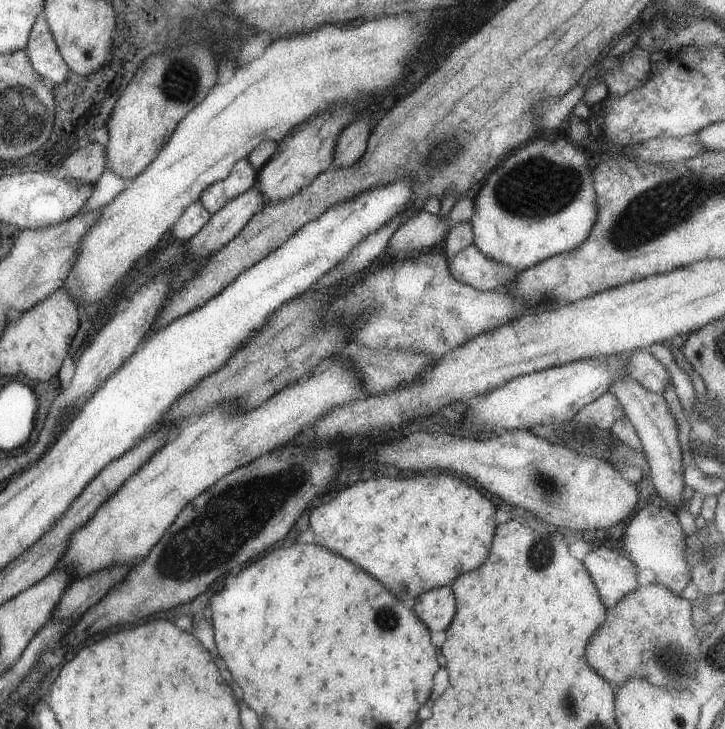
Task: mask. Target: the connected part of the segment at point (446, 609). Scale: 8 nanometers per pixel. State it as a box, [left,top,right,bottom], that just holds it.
[412,586,456,631]

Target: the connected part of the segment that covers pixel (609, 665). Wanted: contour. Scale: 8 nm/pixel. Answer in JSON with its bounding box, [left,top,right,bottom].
[588,582,701,690]

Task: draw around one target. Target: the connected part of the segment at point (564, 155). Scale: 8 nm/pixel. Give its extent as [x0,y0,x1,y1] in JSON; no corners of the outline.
[444,136,597,291]

